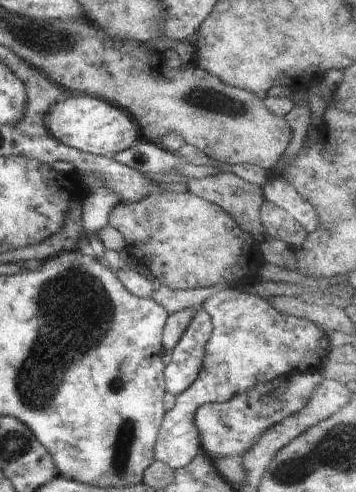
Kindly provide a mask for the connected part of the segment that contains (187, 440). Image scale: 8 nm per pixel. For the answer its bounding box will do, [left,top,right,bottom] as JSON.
[154,289,329,470]

